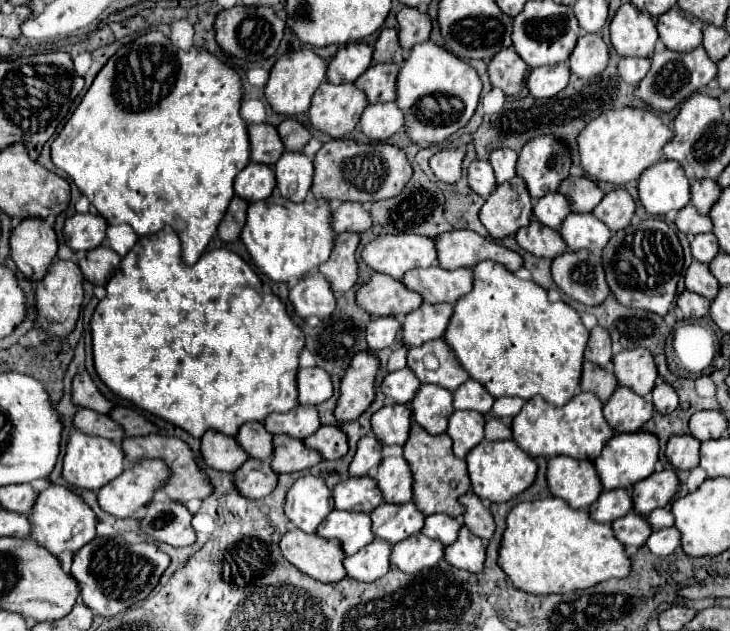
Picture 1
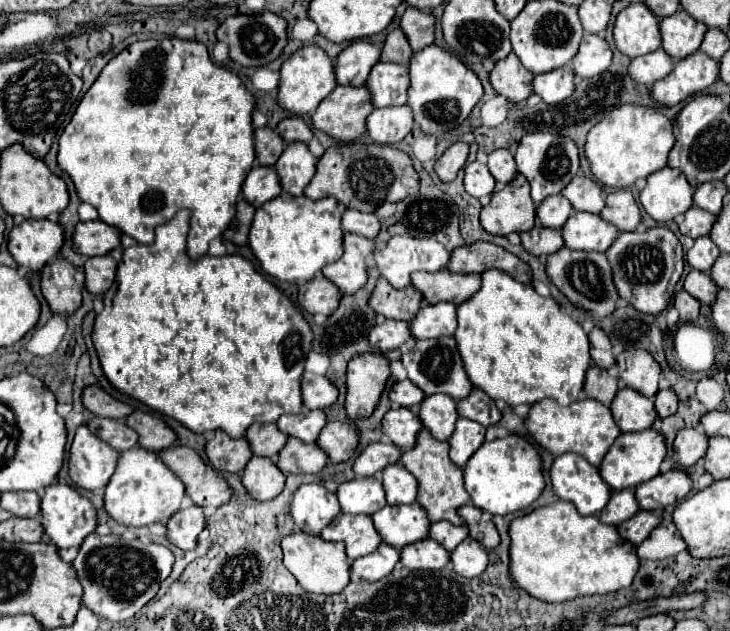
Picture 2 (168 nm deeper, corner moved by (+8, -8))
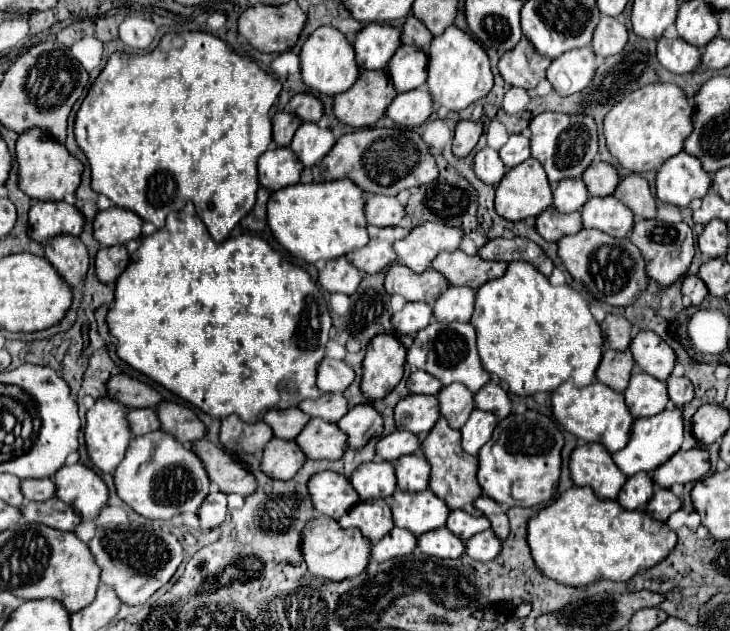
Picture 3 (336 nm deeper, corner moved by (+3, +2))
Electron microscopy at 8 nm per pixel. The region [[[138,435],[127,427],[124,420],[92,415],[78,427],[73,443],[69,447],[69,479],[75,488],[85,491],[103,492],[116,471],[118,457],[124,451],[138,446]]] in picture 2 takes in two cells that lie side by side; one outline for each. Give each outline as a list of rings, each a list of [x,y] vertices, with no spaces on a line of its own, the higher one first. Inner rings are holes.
[[[92,415],[85,422],[89,431],[94,433],[98,439],[115,448],[118,454],[138,446],[138,435],[133,429],[127,427],[124,420],[103,418]]]
[[[86,424],[78,427],[69,447],[69,479],[75,488],[103,492],[116,471],[118,451],[98,439]]]

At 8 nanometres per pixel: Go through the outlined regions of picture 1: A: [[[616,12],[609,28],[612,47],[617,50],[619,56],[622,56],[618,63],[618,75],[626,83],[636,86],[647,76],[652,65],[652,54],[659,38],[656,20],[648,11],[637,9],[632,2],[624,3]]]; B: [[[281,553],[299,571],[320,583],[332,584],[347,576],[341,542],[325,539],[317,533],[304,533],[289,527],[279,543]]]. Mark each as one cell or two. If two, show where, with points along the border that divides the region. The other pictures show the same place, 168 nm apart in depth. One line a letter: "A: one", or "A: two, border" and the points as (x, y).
A: two, border (651, 56), (636, 56), (622, 57)
B: one

